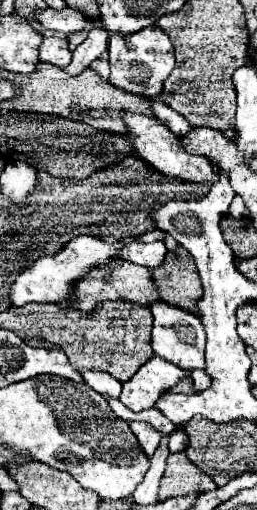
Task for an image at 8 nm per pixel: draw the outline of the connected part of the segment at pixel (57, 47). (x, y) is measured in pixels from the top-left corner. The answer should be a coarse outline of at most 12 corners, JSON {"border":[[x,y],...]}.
{"border":[[43,38],[41,62],[67,66],[71,50],[67,38]]}

